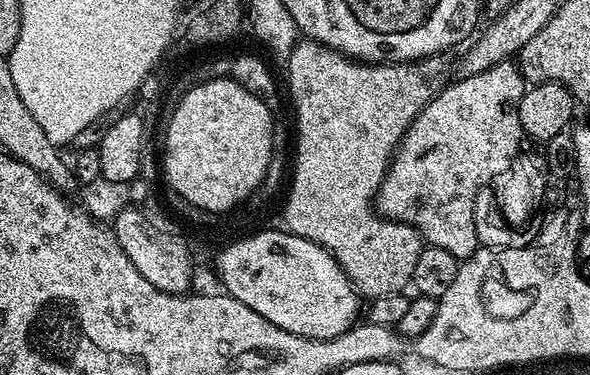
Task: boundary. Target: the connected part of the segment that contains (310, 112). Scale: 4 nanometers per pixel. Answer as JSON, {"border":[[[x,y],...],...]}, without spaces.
{"border":[[[302,38],[290,53],[287,62],[289,68],[289,95],[293,98],[293,107],[297,110],[297,164],[292,164],[291,175],[293,171],[293,184],[289,187],[289,196],[285,199],[285,223],[284,230],[293,235],[303,237],[307,241],[315,241],[343,269],[343,273],[353,283],[358,296],[372,301],[384,294],[395,292],[404,292],[412,284],[413,274],[415,273],[415,261],[419,261],[419,253],[423,246],[421,234],[409,227],[405,223],[396,223],[393,219],[386,219],[380,214],[375,206],[377,191],[381,187],[381,182],[385,180],[385,174],[389,171],[389,165],[393,162],[393,156],[397,146],[401,144],[401,139],[407,133],[407,129],[415,121],[415,117],[420,115],[422,109],[429,104],[434,95],[446,86],[445,63],[441,55],[431,55],[428,59],[420,61],[410,61],[408,63],[362,63],[356,59],[350,59],[347,55],[340,55],[337,51],[332,51],[330,47],[325,47],[322,43],[316,43],[313,39]]]}

